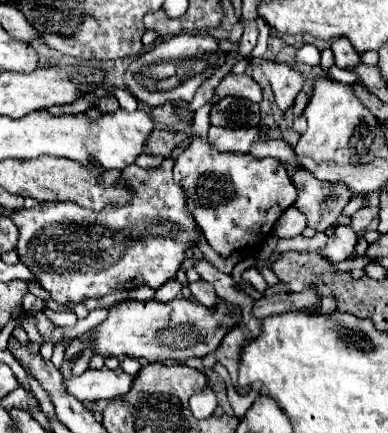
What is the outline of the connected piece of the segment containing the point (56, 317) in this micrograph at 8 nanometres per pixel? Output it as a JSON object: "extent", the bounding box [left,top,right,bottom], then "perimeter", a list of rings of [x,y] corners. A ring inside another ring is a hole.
{"extent":[42,307,79,326],"perimeter":[[[44,307],[42,311],[56,326],[72,326],[79,320],[72,312],[55,312],[47,307]]]}

